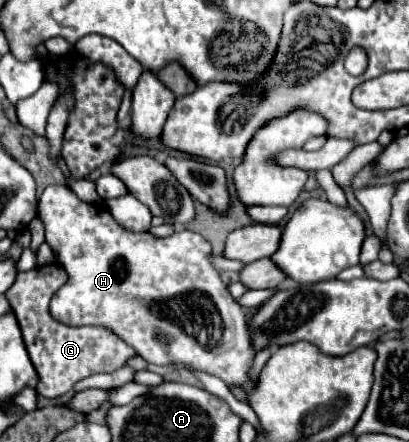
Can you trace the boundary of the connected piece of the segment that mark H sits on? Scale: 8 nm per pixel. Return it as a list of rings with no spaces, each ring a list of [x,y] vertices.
[[[51,185],[51,187],[47,187],[43,191],[43,195],[41,195],[41,199],[39,199],[39,213],[37,215],[39,215],[39,219],[45,225],[45,243],[57,253],[57,263],[67,271],[67,277],[69,277],[67,283],[51,299],[51,315],[55,319],[59,319],[61,323],[67,323],[67,325],[99,325],[99,327],[105,327],[105,329],[113,331],[115,335],[123,337],[123,341],[127,345],[131,345],[147,363],[155,363],[155,365],[183,363],[183,365],[191,365],[195,369],[201,369],[201,371],[217,375],[227,385],[245,385],[249,381],[247,379],[247,369],[251,367],[255,351],[251,349],[251,341],[247,337],[245,313],[237,305],[237,301],[229,295],[225,283],[219,277],[219,271],[209,263],[207,255],[211,253],[211,245],[199,233],[183,229],[183,231],[175,231],[173,235],[163,237],[163,239],[151,235],[149,231],[145,231],[145,233],[127,233],[127,231],[123,231],[123,227],[119,227],[115,223],[111,213],[107,213],[107,209],[103,209],[101,205],[91,205],[91,203],[81,201],[67,185],[61,185],[61,187]]]

